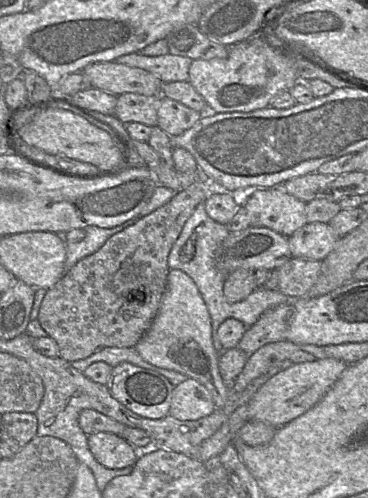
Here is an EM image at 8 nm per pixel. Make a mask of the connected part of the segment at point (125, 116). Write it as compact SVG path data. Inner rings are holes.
M136 93L121 94L117 98L114 116L123 124L138 122L149 127L157 126L157 109L160 96Z

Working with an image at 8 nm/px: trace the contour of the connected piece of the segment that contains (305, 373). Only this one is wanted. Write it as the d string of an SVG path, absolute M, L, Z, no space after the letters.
M334 358L293 363L269 378L246 403L249 409L249 420L262 421L275 428L286 425L317 404L335 384L347 365Z

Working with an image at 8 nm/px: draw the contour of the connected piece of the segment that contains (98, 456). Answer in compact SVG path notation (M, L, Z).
M110 432L88 435L88 447L95 459L109 469L133 466L142 451L123 437Z

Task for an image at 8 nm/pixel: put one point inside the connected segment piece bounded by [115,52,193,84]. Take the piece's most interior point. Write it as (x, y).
(167, 68)

